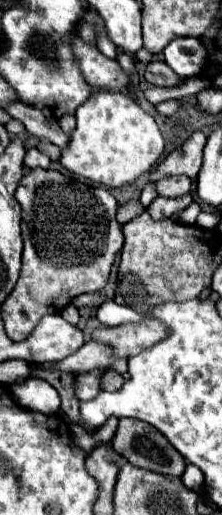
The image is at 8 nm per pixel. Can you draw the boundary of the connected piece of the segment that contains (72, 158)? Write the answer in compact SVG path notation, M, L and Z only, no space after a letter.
M93 91L75 111L75 117L77 127L59 157L59 163L73 175L107 187L123 187L147 173L163 155L165 141L155 119L123 93Z

